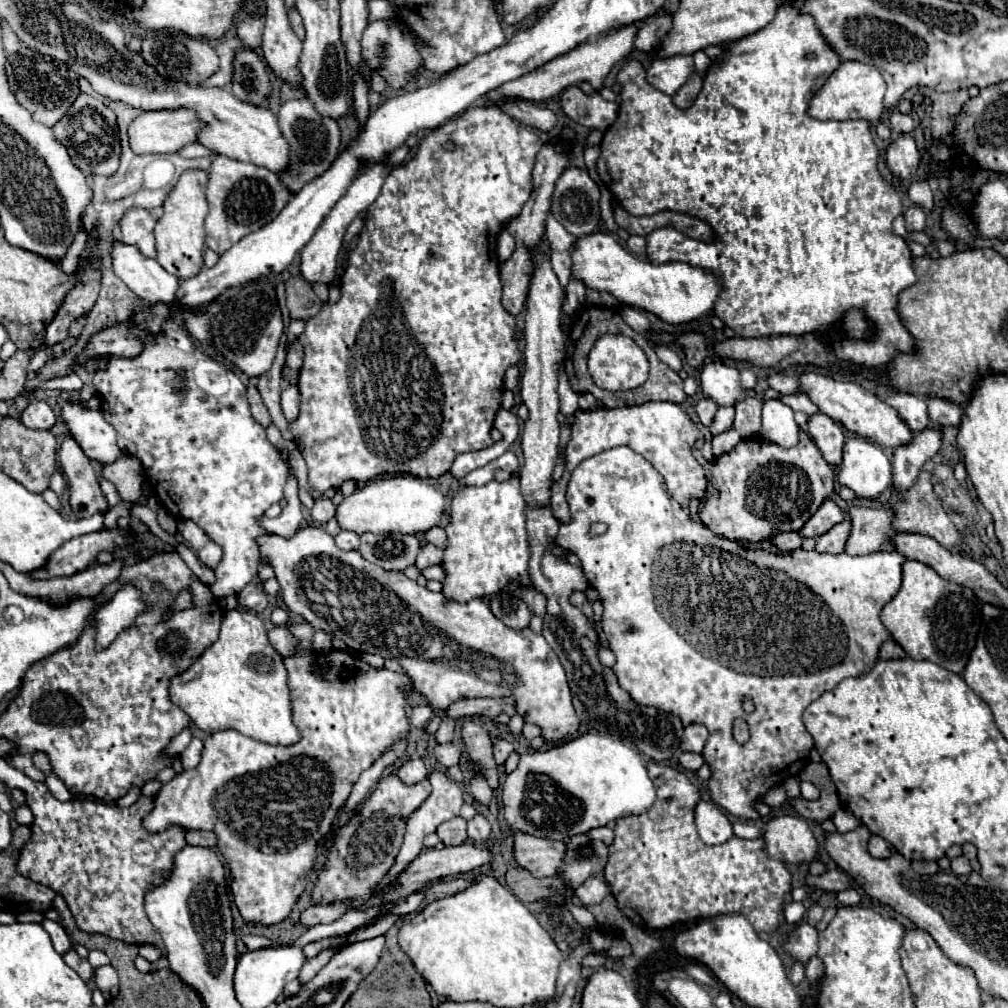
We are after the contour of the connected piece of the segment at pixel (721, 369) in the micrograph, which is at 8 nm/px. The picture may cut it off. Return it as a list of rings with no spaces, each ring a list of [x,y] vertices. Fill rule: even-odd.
[[[707,363],[701,371],[701,389],[705,397],[713,399],[717,407],[731,407],[741,397],[741,383],[739,383],[739,371],[735,367],[729,367],[725,363]]]

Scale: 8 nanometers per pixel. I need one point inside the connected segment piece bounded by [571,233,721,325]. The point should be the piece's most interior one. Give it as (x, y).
(676, 292)

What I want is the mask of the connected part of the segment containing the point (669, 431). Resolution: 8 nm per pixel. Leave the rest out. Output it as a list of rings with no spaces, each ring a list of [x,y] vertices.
[[[647,401],[639,405],[623,405],[615,409],[597,407],[591,411],[577,409],[571,439],[567,443],[567,467],[561,477],[561,481],[553,487],[553,515],[559,523],[571,521],[569,505],[565,499],[567,481],[571,477],[571,471],[583,461],[589,459],[605,449],[625,445],[631,447],[635,453],[643,455],[665,479],[667,491],[671,497],[681,505],[687,507],[691,499],[705,499],[707,493],[707,475],[705,469],[699,465],[699,461],[693,457],[691,447],[699,439],[699,429],[695,427],[693,419],[671,401]]]

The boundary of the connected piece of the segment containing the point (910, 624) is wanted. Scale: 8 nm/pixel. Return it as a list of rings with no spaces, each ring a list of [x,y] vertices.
[[[905,559],[901,589],[883,607],[881,623],[905,649],[907,657],[927,659],[947,671],[961,673],[971,657],[971,651],[975,649],[981,625],[981,605],[983,603],[971,589],[939,577],[935,569],[921,561]]]

